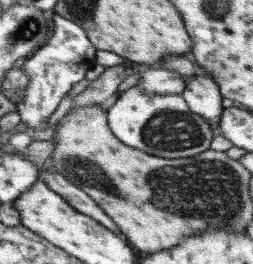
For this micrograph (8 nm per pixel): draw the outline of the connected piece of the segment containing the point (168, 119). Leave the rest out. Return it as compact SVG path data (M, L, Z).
M131 87L116 96L107 110L109 128L123 144L163 158L187 158L210 149L217 136L206 118L191 112L180 94L148 95Z

